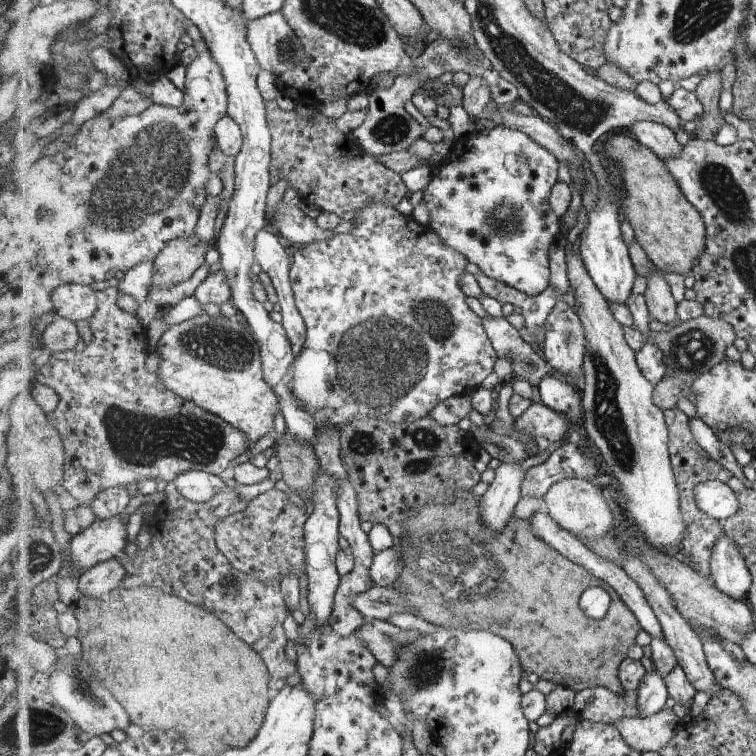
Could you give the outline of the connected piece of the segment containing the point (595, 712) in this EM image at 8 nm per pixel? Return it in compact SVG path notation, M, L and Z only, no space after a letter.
M596 686L575 694L572 711L579 714L581 721L613 725L618 720L637 717L640 709L638 691L627 691L624 695L619 695L606 687Z

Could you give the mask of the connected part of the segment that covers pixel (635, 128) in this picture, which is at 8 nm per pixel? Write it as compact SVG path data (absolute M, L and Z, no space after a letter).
M639 121L630 128L629 132L664 161L680 157L684 152L684 145L677 140L670 126L654 121Z

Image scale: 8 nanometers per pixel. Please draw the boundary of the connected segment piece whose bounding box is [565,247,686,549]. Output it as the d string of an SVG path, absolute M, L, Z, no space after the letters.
M566 249L565 262L567 264L567 276L570 281L570 286L575 289L575 294L577 297L575 308L580 316L580 319L583 322L583 326L586 330L586 337L588 340L586 351L584 354L584 377L585 377L585 386L581 391L582 399L584 402L584 422L582 423L582 432L590 439L590 441L596 446L597 450L601 454L603 464L611 468L613 476L617 478L621 492L623 492L626 499L626 509L625 512L630 514L630 516L635 521L635 525L638 527L639 532L643 534L651 545L655 548L665 548L667 545L677 546L681 549L682 538L685 536L686 532L686 520L685 516L682 513L681 508L681 496L678 487L678 480L676 479L674 468L670 455L670 430L666 421L665 410L663 410L659 405L654 402L654 388L655 385L643 374L642 369L639 368L638 360L636 359L636 352L632 346L627 342L626 335L624 332L624 326L617 320L617 317L614 315L612 308L610 307L610 301L607 300L607 297L601 292L601 289L598 285L595 284L593 277L590 275L590 272L587 270L584 260L577 251Z

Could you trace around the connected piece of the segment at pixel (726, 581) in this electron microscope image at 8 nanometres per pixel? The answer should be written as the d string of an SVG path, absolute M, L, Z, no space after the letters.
M724 534L714 546L710 564L713 584L733 600L747 601L753 579L740 546Z

